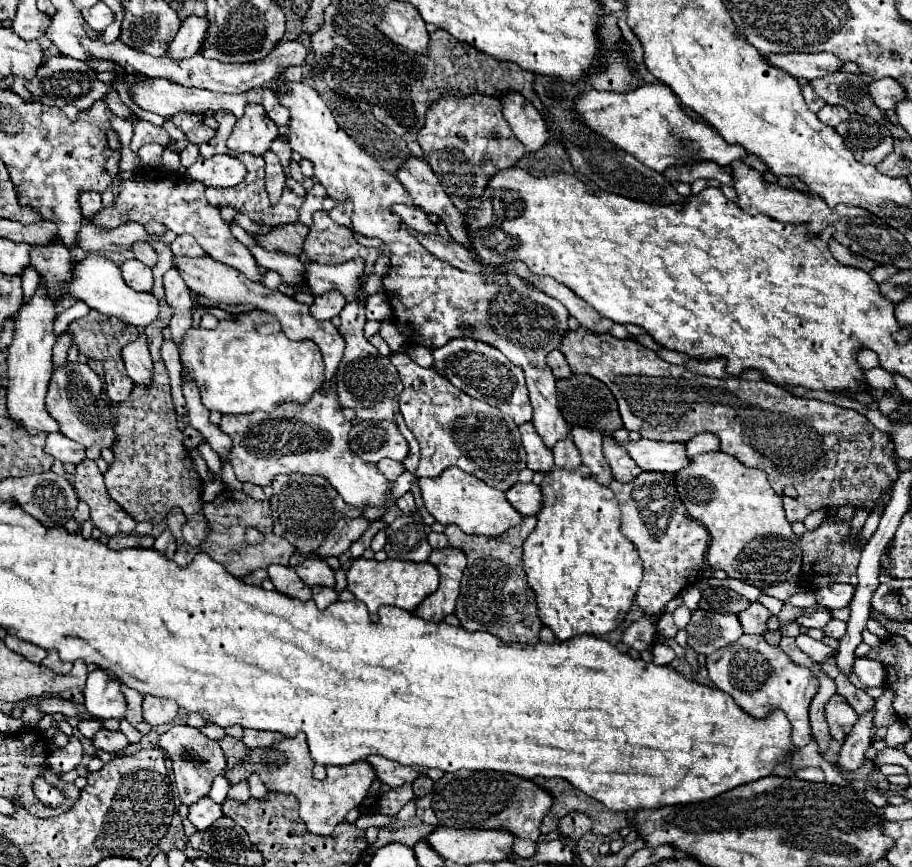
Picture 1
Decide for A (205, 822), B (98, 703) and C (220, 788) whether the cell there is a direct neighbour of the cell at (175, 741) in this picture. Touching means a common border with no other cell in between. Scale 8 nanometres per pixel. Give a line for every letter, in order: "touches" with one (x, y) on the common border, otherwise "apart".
A: touches (197, 800)
B: apart
C: touches (212, 782)

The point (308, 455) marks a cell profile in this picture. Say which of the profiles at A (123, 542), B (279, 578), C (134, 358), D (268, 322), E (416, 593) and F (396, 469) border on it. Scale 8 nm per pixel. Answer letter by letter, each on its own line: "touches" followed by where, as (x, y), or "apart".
A: apart
B: apart
C: apart
D: touches (274, 407)
E: apart
F: touches (382, 474)

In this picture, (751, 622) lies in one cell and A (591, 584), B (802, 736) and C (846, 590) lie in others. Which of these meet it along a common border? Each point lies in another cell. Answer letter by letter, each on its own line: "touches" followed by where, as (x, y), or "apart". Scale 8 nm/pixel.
A: apart
B: touches (752, 634)
C: apart

